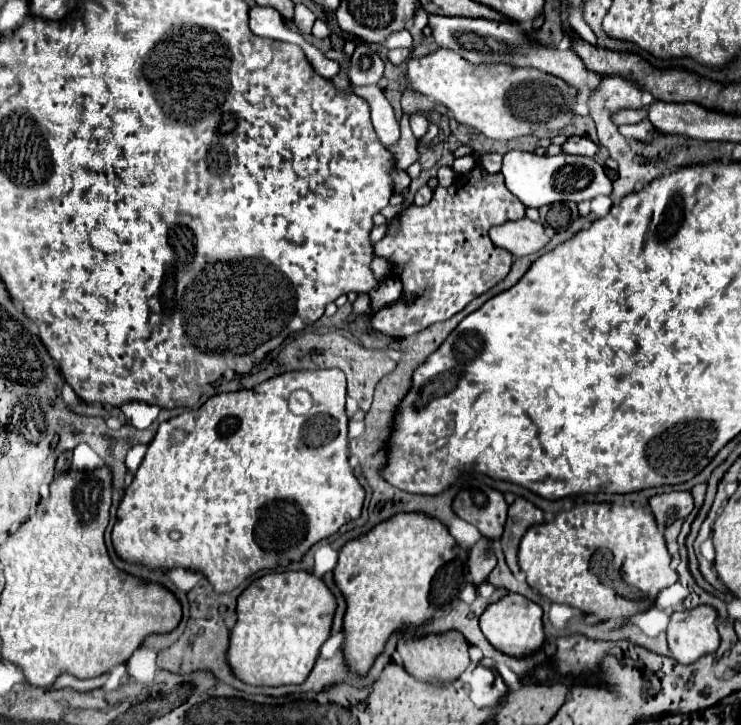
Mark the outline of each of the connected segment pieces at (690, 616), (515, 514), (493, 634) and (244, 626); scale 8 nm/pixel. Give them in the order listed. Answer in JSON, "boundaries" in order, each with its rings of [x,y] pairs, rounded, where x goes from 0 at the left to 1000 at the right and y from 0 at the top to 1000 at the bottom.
{"boundaries":[[[[958,834],[907,846],[901,862],[904,903],[915,914],[937,914],[942,906],[961,901],[972,890],[969,843]]],[[[696,686],[696,691],[686,699],[686,721],[680,727],[675,749],[677,749],[683,777],[686,777],[691,790],[702,790],[696,763],[699,763],[699,752],[702,752],[704,738],[710,735],[710,730],[715,724],[723,724],[723,721],[731,721],[731,719],[734,719],[734,708],[729,702],[723,702],[707,686]]],[[[686,818],[675,829],[661,832],[656,843],[648,851],[648,865],[656,881],[675,898],[686,903],[713,903],[723,895],[729,895],[734,884],[734,870],[731,870],[731,837],[707,821],[699,818]]],[[[421,788],[359,790],[321,823],[321,857],[310,873],[310,920],[337,945],[408,942],[445,876],[453,823]]]]}

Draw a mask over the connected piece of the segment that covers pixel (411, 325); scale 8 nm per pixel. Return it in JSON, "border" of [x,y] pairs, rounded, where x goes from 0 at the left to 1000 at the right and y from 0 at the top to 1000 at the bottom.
{"border":[[[642,228],[629,244],[621,241],[610,258],[588,258],[578,283],[553,283],[543,294],[543,310],[534,327],[518,327],[505,338],[505,352],[543,366],[545,404],[567,407],[561,418],[534,418],[513,426],[499,451],[524,465],[553,465],[591,443],[602,443],[623,429],[637,412],[672,393],[694,363],[688,346],[667,338],[659,327],[661,313],[707,299],[710,286],[683,261],[677,239],[659,239]]]}

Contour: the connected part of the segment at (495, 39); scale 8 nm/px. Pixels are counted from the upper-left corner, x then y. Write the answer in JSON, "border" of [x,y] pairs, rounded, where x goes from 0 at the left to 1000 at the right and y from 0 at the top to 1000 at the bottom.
{"border":[[[580,21],[578,34],[586,43],[586,54],[596,68],[610,68],[621,73],[626,81],[634,87],[688,87],[699,92],[723,92],[729,98],[745,101],[750,106],[758,106],[767,112],[775,123],[783,117],[791,120],[804,120],[810,114],[812,103],[804,103],[788,92],[788,87],[775,76],[772,68],[748,68],[748,65],[731,65],[721,62],[718,57],[710,54],[707,43],[702,40],[699,32],[669,32],[669,29],[656,29],[656,26],[621,26],[621,23],[594,23],[594,21]]]}

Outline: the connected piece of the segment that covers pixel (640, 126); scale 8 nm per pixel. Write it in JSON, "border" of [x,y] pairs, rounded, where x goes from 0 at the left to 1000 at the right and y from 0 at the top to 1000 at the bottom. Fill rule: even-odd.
{"border":[[[872,164],[872,167],[858,170],[858,172],[839,172],[837,183],[848,186],[848,192],[864,192],[864,194],[869,194],[880,183],[880,170],[874,170],[874,164]]]}

